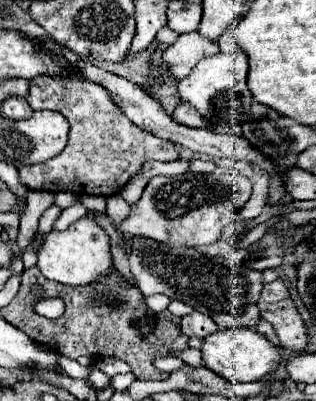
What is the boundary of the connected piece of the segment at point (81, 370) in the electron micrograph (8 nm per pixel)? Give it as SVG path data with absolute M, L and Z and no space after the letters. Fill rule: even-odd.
M60 356L60 358L58 358L58 364L62 366L60 370L62 370L64 374L68 374L70 378L82 378L82 380L86 380L86 378L90 376L88 366L80 366L76 360L70 360L70 358Z

